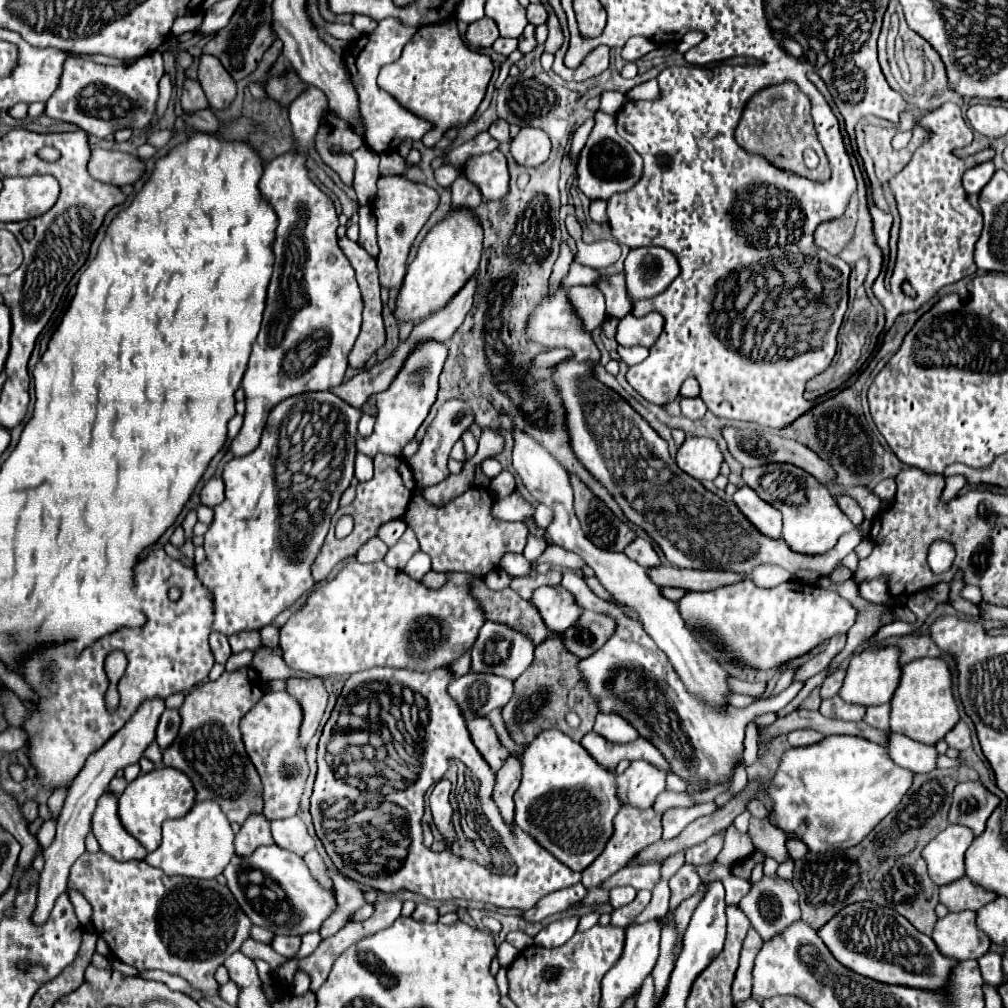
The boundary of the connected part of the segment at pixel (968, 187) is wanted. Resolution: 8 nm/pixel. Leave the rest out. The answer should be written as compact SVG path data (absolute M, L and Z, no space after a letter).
M984 162L984 164L978 164L978 166L970 168L970 170L966 170L964 176L962 176L964 190L966 190L968 194L978 194L978 192L988 184L988 180L990 180L992 174L994 174L994 170L996 170L996 168L994 168L992 162Z

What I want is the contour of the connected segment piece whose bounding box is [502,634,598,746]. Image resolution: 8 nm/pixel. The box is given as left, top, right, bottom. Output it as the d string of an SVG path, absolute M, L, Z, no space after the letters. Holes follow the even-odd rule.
M550 634L542 646L534 652L534 662L528 666L528 670L514 680L514 696L510 702L502 708L502 718L506 724L506 730L510 732L512 740L518 746L526 746L534 736L538 736L544 730L544 720L548 726L548 720L556 720L556 728L560 728L564 734L568 734L574 742L580 742L584 734L588 734L594 726L594 718L598 716L598 708L594 706L594 700L590 698L588 690L582 686L578 678L578 670L574 670L578 658L574 654L566 654L562 650L562 642L558 642L558 634ZM566 712L576 712L582 718L582 724L578 730L572 730L564 722Z

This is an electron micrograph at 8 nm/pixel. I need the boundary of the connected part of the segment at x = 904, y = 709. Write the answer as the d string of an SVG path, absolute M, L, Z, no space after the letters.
M920 658L902 666L898 688L890 700L890 730L922 744L936 744L958 722L958 704L952 696L948 664L940 658Z

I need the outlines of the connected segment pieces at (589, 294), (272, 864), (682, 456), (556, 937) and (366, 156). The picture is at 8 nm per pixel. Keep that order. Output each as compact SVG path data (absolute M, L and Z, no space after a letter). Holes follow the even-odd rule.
M574 286L570 288L570 302L582 316L586 330L594 330L606 320L604 294L596 286Z
M258 846L250 856L234 854L230 864L224 868L224 878L236 902L240 904L244 914L252 920L252 924L274 930L274 934L302 936L310 930L318 930L324 918L334 910L332 892L318 886L318 882L310 876L304 860L294 852L286 852L278 846ZM250 870L260 870L266 880L262 884L248 882L244 876ZM264 888L270 890L280 888L280 896L276 900L268 900L264 896Z
M688 436L676 454L676 464L700 482L714 480L720 472L722 460L718 444L704 436Z
M578 916L550 922L546 928L542 928L534 936L534 944L538 944L538 946L562 946L576 932L576 928L578 928Z
M364 144L354 152L354 160L356 160L356 178L352 184L354 192L362 206L372 206L376 198L376 180L380 178L378 174L380 158L372 148Z

